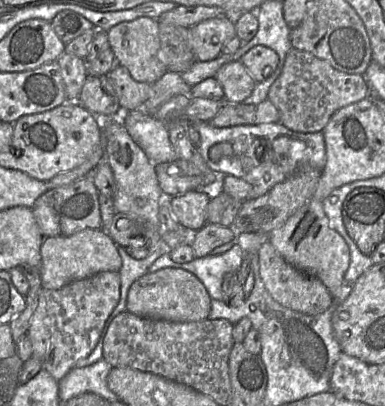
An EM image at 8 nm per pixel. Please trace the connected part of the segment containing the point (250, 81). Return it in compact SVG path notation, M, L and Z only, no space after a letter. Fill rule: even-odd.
M241 60L222 66L215 78L224 90L224 101L232 104L244 103L257 84Z

